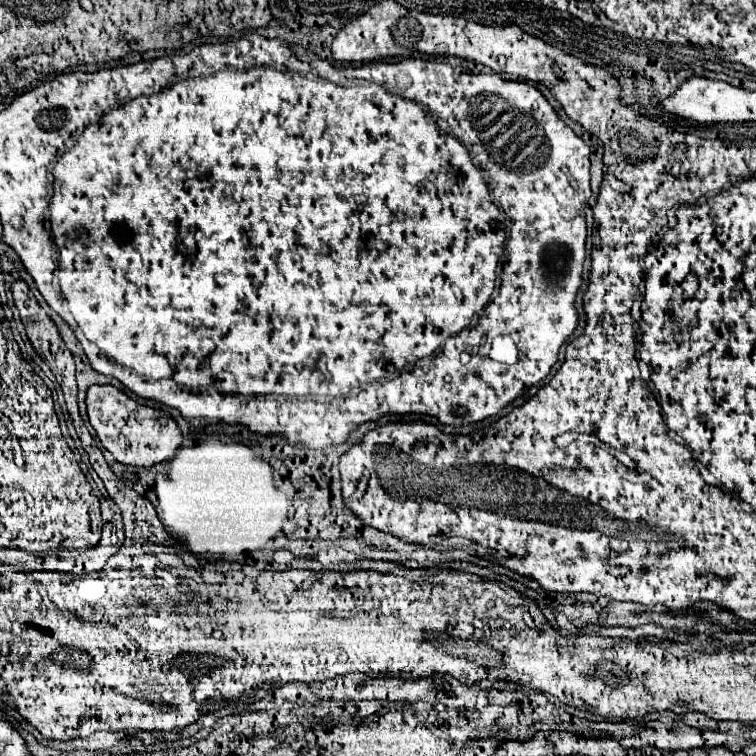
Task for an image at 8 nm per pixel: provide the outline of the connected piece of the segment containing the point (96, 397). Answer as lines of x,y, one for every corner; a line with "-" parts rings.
89,386
87,390
87,416
95,428
101,444
125,466
155,466
175,456
175,450
183,442
183,434
175,422
159,422
159,410
137,404
123,390
115,386

